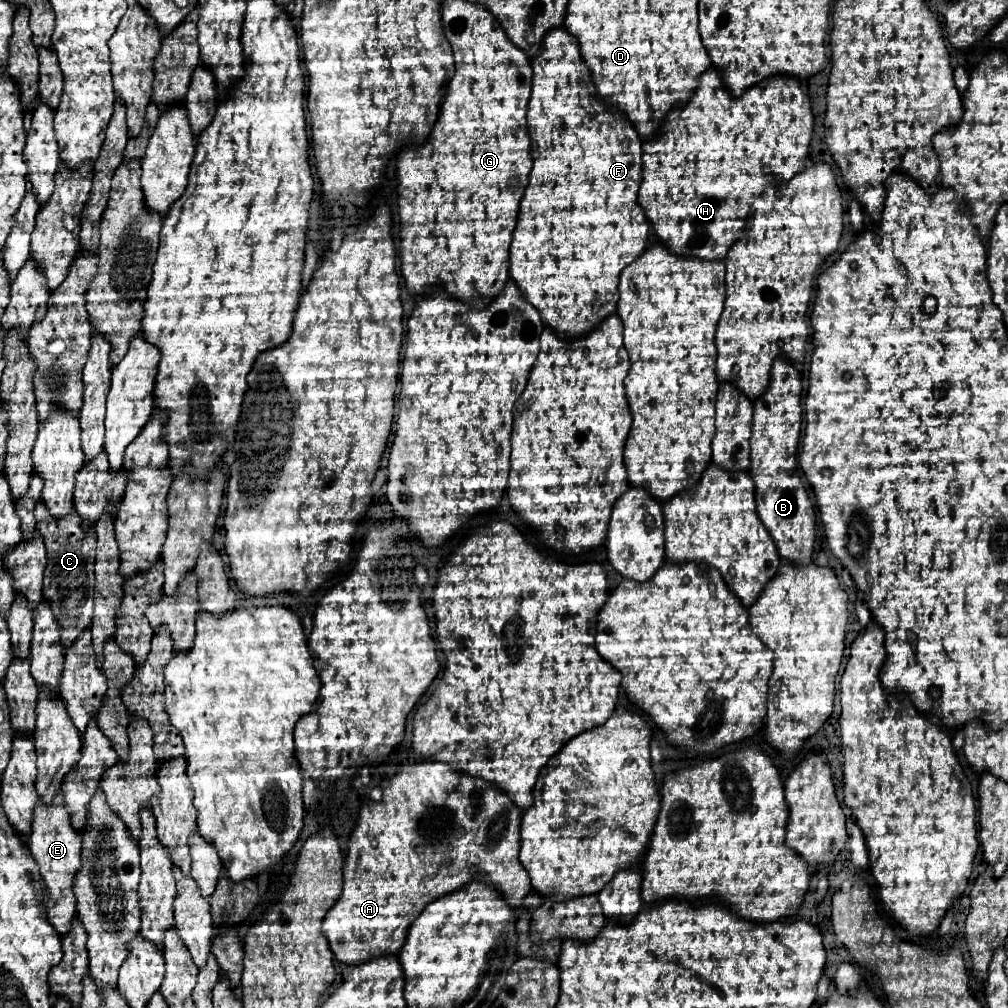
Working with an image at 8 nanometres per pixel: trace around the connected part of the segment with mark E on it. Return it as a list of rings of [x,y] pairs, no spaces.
[[[62,792],[54,796],[52,806],[44,806],[42,802],[36,804],[28,848],[30,848],[32,858],[40,866],[40,878],[44,880],[44,884],[48,888],[46,896],[42,896],[42,904],[46,908],[48,922],[62,936],[62,934],[66,934],[66,930],[70,930],[70,922],[74,920],[74,914],[76,914],[76,898],[74,898],[72,886],[74,886],[74,874],[78,874],[78,870],[82,868],[82,860],[80,860],[82,836],[70,824],[70,816],[66,812]]]

